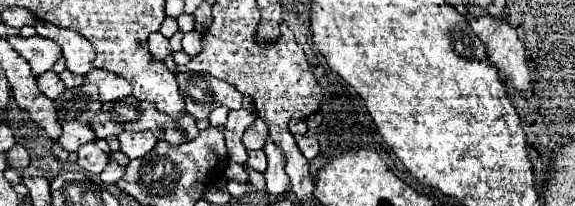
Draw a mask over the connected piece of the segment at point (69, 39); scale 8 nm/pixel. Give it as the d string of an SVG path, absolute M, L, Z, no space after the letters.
M45 21L35 23L37 35L53 39L57 45L63 49L63 57L67 61L67 69L71 69L77 75L87 75L91 69L95 69L93 59L95 59L95 49L93 45L81 37L79 33L73 33L71 29L61 29Z

